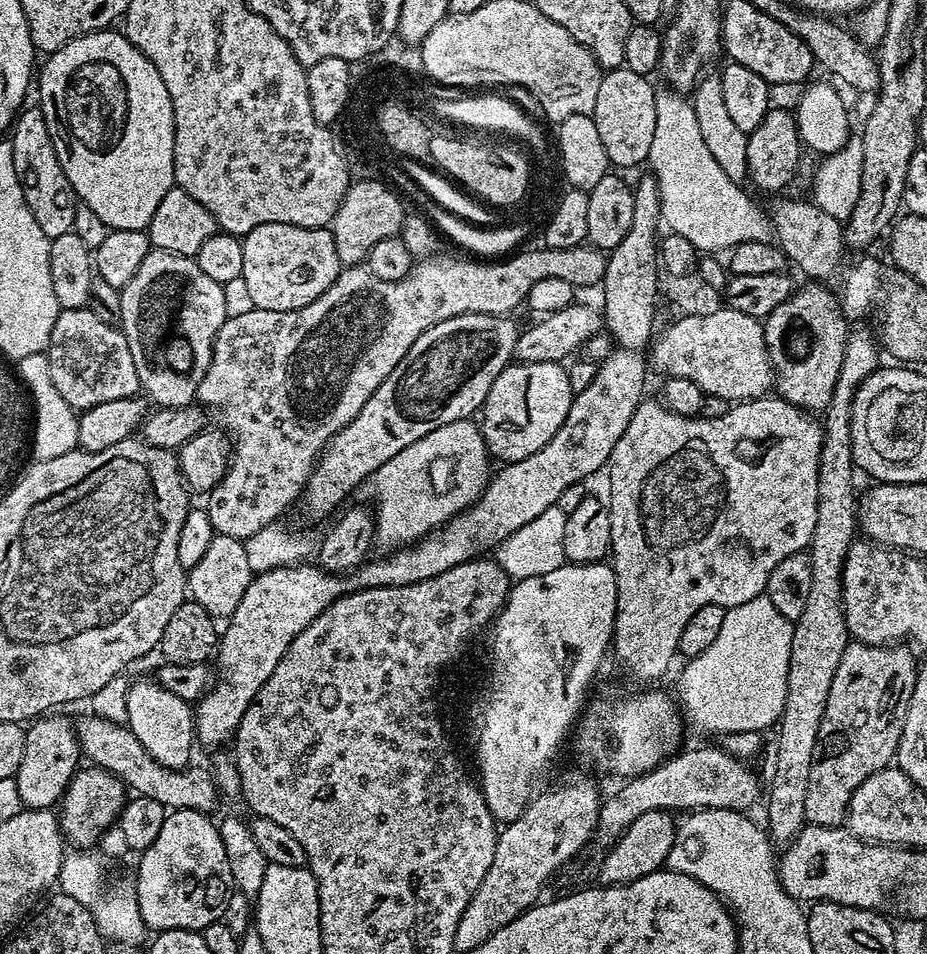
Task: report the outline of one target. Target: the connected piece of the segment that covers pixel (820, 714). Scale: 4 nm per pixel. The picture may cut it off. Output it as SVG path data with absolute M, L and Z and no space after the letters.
M853 327L848 333L846 350L842 354L842 370L838 370L838 380L834 382L834 394L822 413L824 434L822 454L818 454L818 515L808 547L811 558L809 597L806 598L801 617L793 623L786 702L776 728L778 748L766 808L766 831L771 843L780 848L793 841L805 825L806 791L817 734L824 717L834 671L850 643L841 594L845 558L858 528L858 498L854 494L854 478L858 472L852 462L850 422L854 394L858 386L866 382L868 375L876 371L881 363L880 356L882 352L873 329Z

